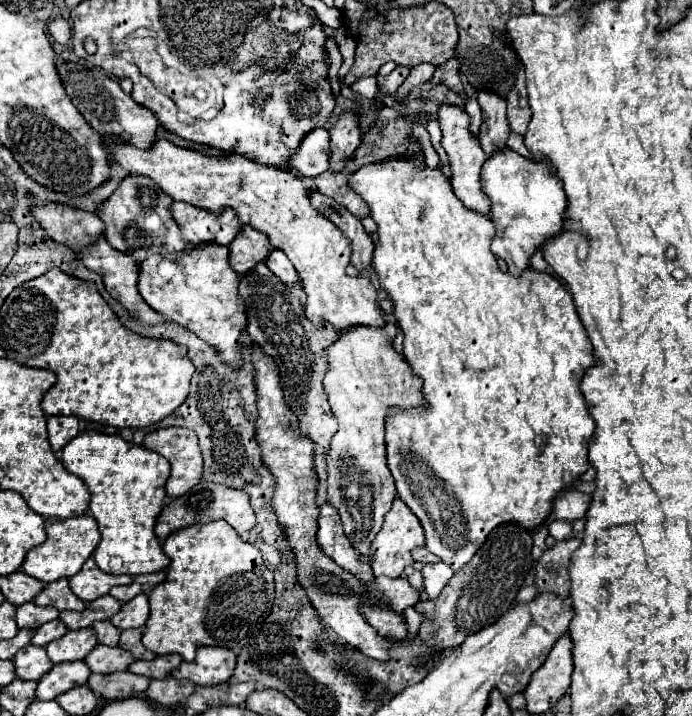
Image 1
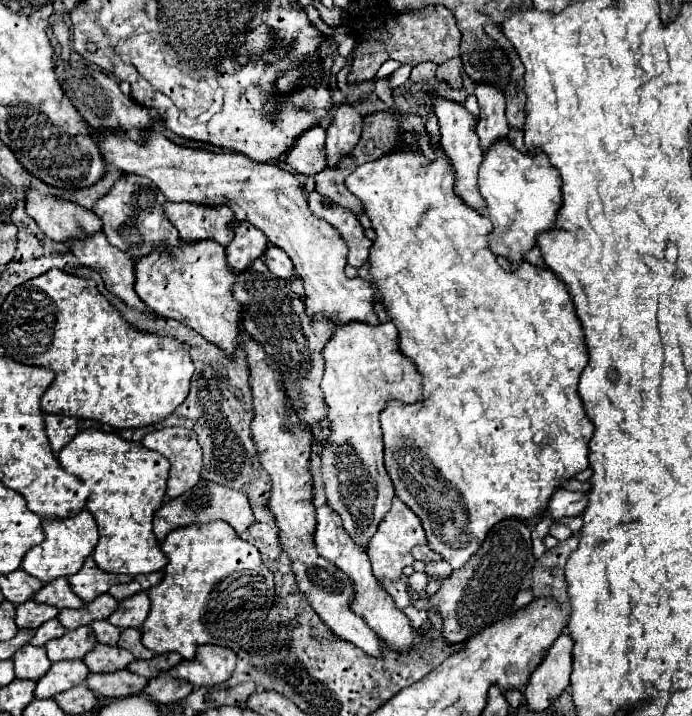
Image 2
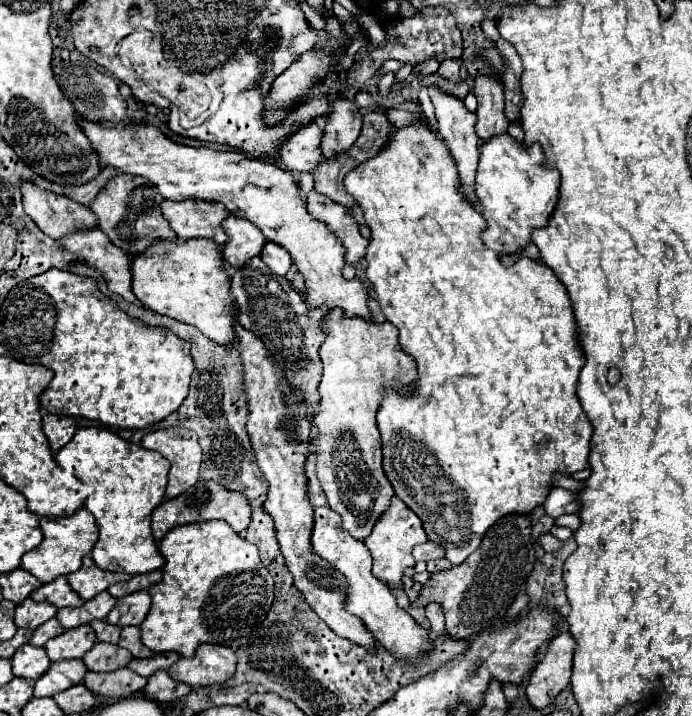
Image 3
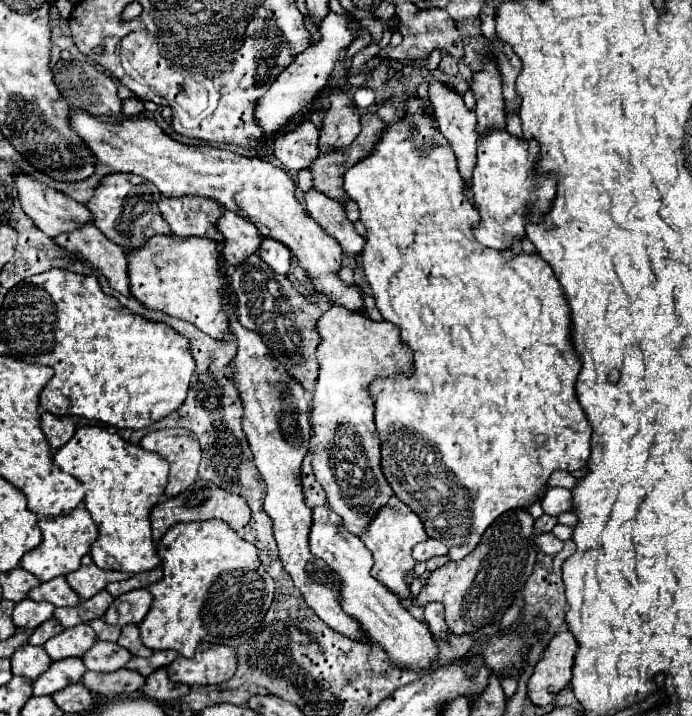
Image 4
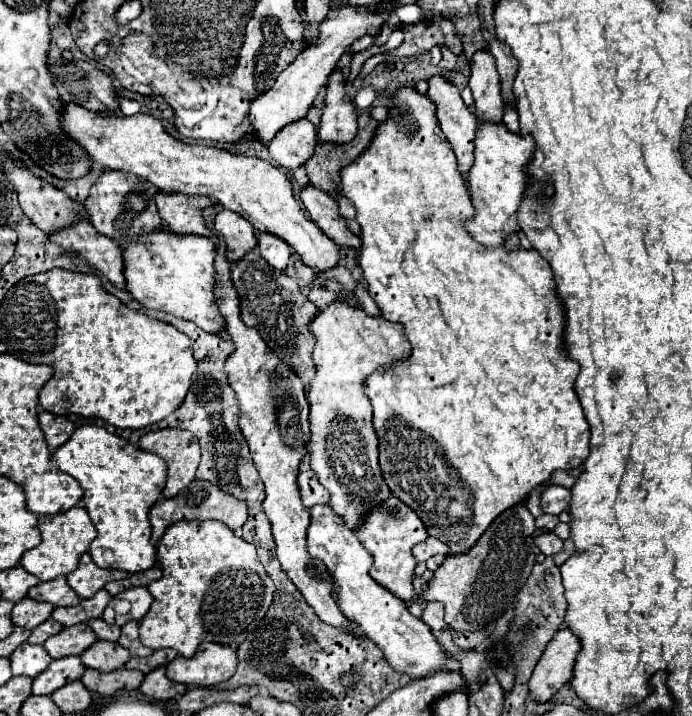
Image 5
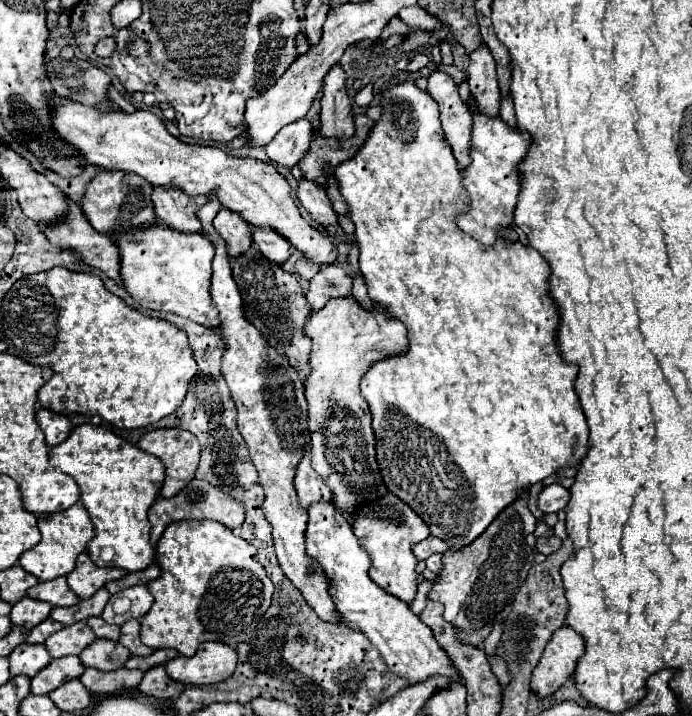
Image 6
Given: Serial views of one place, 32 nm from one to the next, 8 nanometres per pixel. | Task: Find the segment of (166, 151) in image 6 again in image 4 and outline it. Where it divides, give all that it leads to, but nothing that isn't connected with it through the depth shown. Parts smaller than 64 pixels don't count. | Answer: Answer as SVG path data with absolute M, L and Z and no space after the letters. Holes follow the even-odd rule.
M72 110L70 124L72 130L84 138L100 164L114 168L116 172L144 176L148 182L158 186L162 196L168 198L200 196L220 202L226 210L250 220L262 236L282 242L292 252L298 266L306 270L306 276L310 278L312 296L326 296L328 304L344 306L350 312L366 312L362 288L358 284L346 284L338 276L344 254L342 246L308 216L296 198L296 182L286 170L268 160L246 158L232 150L180 144L166 136L154 120L144 116L132 116L114 124L110 120L92 118L86 112Z

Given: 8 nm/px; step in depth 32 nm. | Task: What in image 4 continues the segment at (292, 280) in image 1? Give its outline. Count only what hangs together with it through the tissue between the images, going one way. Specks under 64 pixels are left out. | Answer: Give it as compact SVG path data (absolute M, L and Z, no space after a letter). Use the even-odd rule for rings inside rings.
M264 238L264 246L260 246L260 258L262 258L274 272L284 274L284 276L288 274L292 254L290 254L288 248L284 248L280 242Z

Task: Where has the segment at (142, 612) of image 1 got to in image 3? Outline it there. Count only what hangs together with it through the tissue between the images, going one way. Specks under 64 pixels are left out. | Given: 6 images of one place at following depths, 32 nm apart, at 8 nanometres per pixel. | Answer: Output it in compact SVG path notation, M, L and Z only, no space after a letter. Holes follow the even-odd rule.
M140 590L140 592L134 592L130 596L124 596L118 600L118 604L126 604L128 606L128 612L126 614L120 614L118 608L114 608L106 622L108 624L116 624L116 626L140 626L150 610L150 594Z

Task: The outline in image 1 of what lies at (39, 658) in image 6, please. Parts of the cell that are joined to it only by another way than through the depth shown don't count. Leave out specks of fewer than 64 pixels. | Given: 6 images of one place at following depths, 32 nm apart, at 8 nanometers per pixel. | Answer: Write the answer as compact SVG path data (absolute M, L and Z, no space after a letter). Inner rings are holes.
M26 646L14 656L16 676L20 680L40 680L54 664L46 656L46 650L42 646Z

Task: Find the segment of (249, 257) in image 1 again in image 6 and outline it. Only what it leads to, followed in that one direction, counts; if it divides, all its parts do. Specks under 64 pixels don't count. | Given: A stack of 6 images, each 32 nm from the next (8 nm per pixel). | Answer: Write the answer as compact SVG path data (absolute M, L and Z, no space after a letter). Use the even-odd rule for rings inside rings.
M222 208L214 218L214 228L226 240L228 256L238 258L252 246L252 228L236 212Z

